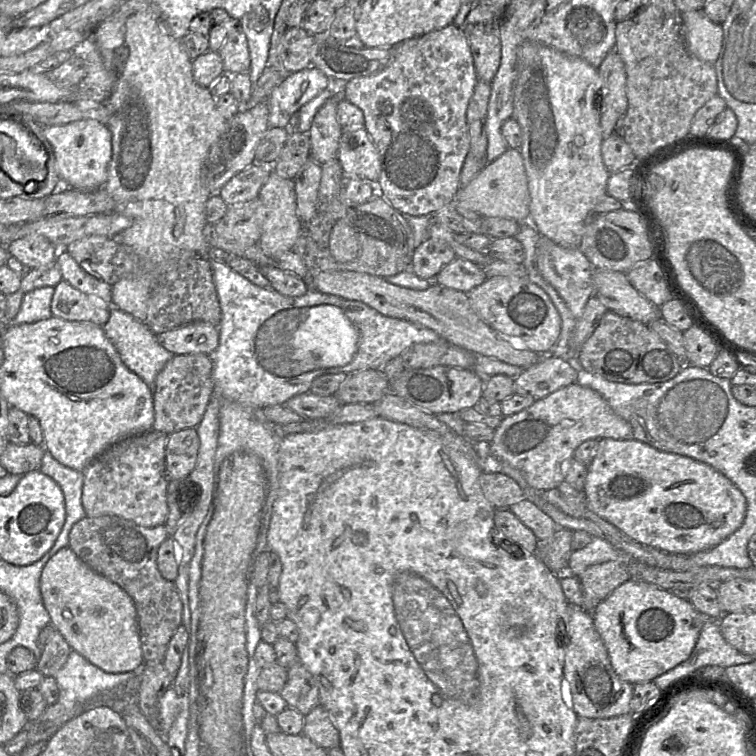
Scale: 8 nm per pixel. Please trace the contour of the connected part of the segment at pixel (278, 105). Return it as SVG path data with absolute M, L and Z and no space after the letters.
M310 66L290 73L273 88L267 100L269 128L287 128L292 115L330 86L331 80L318 68Z

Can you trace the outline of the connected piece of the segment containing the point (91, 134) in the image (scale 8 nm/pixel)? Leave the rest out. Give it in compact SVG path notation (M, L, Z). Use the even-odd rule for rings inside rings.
M92 119L79 120L66 125L44 126L43 133L55 154L62 187L80 191L103 188L112 156L112 135L105 124Z

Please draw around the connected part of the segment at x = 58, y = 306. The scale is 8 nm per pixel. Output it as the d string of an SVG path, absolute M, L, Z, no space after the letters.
M62 279L54 287L50 307L52 316L62 320L87 321L103 326L109 319L110 308L101 306L102 303L99 297L86 295Z

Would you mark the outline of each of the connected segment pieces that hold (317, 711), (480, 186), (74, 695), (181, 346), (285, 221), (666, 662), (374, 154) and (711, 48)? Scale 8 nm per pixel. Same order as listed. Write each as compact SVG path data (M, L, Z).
M321 704L305 715L302 734L327 751L340 746L339 731Z
M508 148L496 160L487 163L467 186L459 189L456 200L462 207L483 218L498 217L520 223L529 222L530 194L520 149Z
M71 651L63 667L53 676L59 689L58 702L73 708L77 703L97 699L102 693L113 692L136 672L106 672Z
M191 322L157 335L158 342L174 355L212 355L219 342L219 328L208 322Z
M273 170L257 196L265 209L261 235L257 242L267 255L283 254L293 250L302 230L303 223L297 214L295 183L293 179L280 177Z
M640 580L618 586L591 613L614 672L632 685L653 681L686 661L707 620L688 600Z
M365 127L342 130L337 159L344 174L377 184L381 174L380 154Z
M703 10L681 12L682 32L689 52L714 64L722 48L723 28L712 22Z

